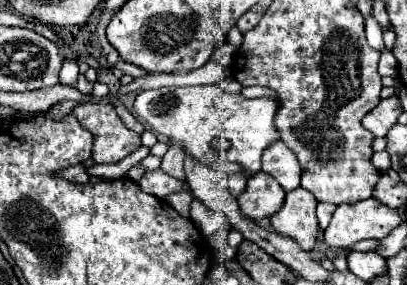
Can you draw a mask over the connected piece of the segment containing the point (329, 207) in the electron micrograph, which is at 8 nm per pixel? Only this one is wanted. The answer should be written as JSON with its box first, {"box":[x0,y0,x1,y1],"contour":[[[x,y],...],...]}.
{"box":[317,202,335,232],"contour":[[[319,202],[317,204],[317,218],[319,218],[319,230],[323,232],[333,216],[333,210],[335,210],[335,204],[325,204],[325,202]]]}

